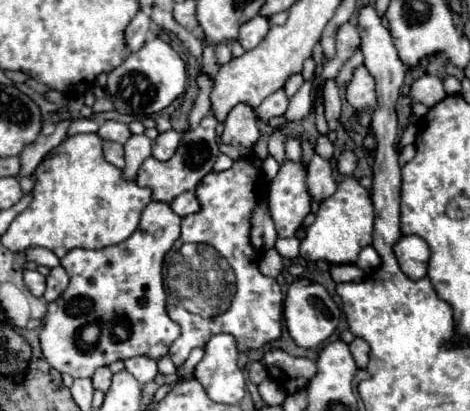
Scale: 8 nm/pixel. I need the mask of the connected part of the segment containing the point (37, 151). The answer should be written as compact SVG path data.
M64 119L56 125L56 131L50 135L50 137L44 137L40 135L32 145L28 145L22 153L20 153L20 171L18 171L18 177L28 177L36 167L38 163L42 161L42 157L54 149L66 135L68 135L68 127L70 127L72 119Z

